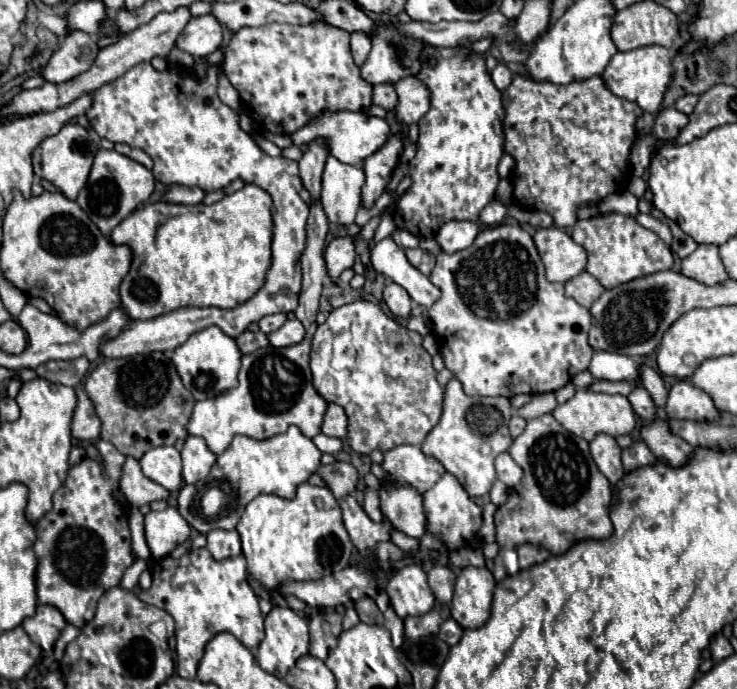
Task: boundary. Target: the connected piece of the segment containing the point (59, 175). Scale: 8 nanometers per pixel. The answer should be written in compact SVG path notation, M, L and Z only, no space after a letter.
M68 122L68 124L64 124L60 128L58 134L46 136L46 140L42 140L38 144L38 148L34 148L34 152L32 152L34 174L40 176L40 178L46 178L48 182L52 182L70 200L76 200L78 192L86 184L86 176L90 174L92 160L94 160L96 152L98 152L98 146L90 138L90 132L84 126L80 126L80 124Z

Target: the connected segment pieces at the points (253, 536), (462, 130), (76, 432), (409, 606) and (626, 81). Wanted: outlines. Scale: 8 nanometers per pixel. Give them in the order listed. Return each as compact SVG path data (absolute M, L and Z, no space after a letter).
M308 482L298 486L296 498L292 500L274 494L256 496L246 506L236 530L242 540L242 554L248 564L248 574L266 588L274 588L284 580L320 580L324 574L328 576L336 570L346 568L350 564L352 550L354 550L348 532L342 524L342 514L334 494L326 486L312 486Z
M426 48L424 56L428 56L430 52L436 52L436 66L424 66L418 78L428 86L432 102L430 110L418 122L418 152L410 160L412 186L400 196L396 204L400 216L394 216L394 222L400 230L408 230L418 238L436 236L440 226L450 220L478 222L484 206L496 198L496 188L500 182L498 162L504 154L504 132L496 130L496 124L502 124L506 110L502 104L502 92L490 80L484 56L470 54L458 48Z
M76 386L76 410L74 410L74 426L72 436L78 440L98 440L100 438L100 420L94 412L94 404L84 392L82 386Z
M406 564L396 570L386 584L386 594L402 620L408 616L422 616L434 608L434 596L428 588L426 574L418 564Z
M642 46L630 52L616 52L606 70L602 72L602 80L614 96L626 98L636 102L642 110L656 114L662 102L662 96L666 92L666 86L672 76L672 54L664 46Z

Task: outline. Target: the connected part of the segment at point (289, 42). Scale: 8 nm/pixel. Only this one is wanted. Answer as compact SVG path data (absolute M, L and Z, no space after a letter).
M326 22L314 24L264 24L258 28L240 28L224 50L222 72L238 90L246 114L272 134L292 134L322 110L364 110L372 106L372 86L362 80L360 66L350 52L350 34Z

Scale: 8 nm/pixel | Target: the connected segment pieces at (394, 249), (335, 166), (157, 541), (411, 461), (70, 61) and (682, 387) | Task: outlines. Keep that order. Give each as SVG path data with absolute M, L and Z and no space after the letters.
M388 236L380 240L372 252L370 252L370 262L374 270L392 282L400 284L414 302L418 302L424 308L430 308L432 302L440 296L440 290L424 276L418 272L404 256L404 250L396 246L396 242Z
M328 156L322 176L322 206L326 218L332 224L348 226L354 224L356 212L362 206L362 184L364 172L356 166L342 164L334 156Z
M166 508L162 512L148 512L144 516L144 532L146 542L152 552L152 558L164 558L168 556L178 544L188 540L190 526L180 516L176 508Z
M402 444L384 452L382 468L392 482L410 484L410 488L418 488L418 492L432 488L446 472L436 458L426 456L420 446L412 444Z
M68 32L64 40L60 40L58 50L52 54L48 64L42 70L44 80L60 84L82 72L86 72L96 60L100 48L96 46L96 38L86 32Z
M688 380L676 382L668 392L666 414L674 420L712 420L718 418L718 410L712 398L692 386Z

